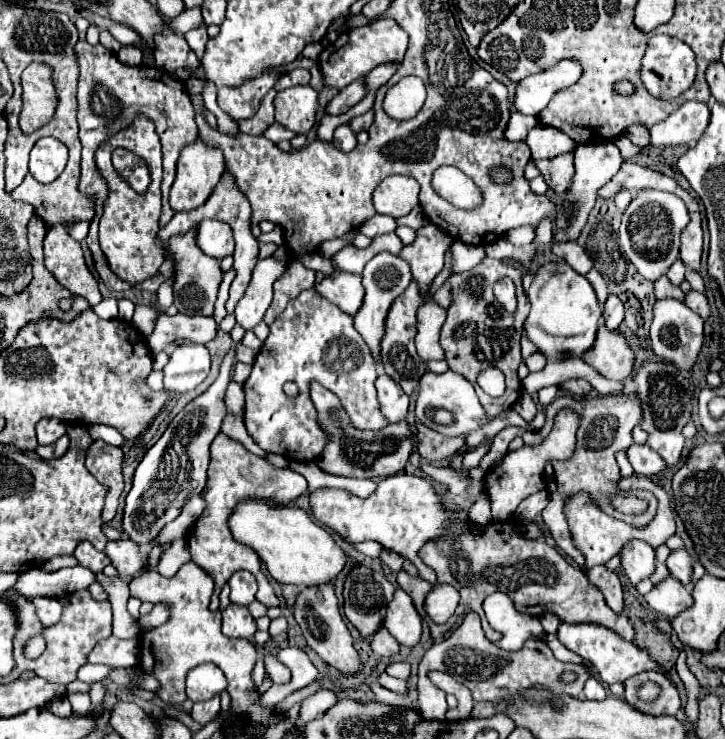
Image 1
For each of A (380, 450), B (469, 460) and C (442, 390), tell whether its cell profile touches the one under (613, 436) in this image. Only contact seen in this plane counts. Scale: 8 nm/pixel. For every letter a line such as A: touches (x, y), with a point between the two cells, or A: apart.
A: apart
B: touches (485, 454)
C: touches (510, 425)

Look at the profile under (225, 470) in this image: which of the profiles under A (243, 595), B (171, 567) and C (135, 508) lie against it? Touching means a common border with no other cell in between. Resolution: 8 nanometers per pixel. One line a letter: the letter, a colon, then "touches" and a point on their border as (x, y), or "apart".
A: touches (251, 573)
B: touches (188, 547)
C: touches (209, 461)

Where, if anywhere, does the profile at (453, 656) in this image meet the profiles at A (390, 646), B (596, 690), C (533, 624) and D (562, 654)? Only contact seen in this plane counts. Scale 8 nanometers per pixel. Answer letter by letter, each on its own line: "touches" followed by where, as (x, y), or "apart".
A: apart
B: touches (584, 685)
C: touches (516, 649)
D: touches (557, 658)

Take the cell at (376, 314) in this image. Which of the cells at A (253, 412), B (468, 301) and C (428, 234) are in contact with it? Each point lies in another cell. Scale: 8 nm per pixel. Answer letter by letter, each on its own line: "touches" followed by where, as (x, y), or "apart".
A: touches (365, 343)
B: apart
C: touches (408, 264)

